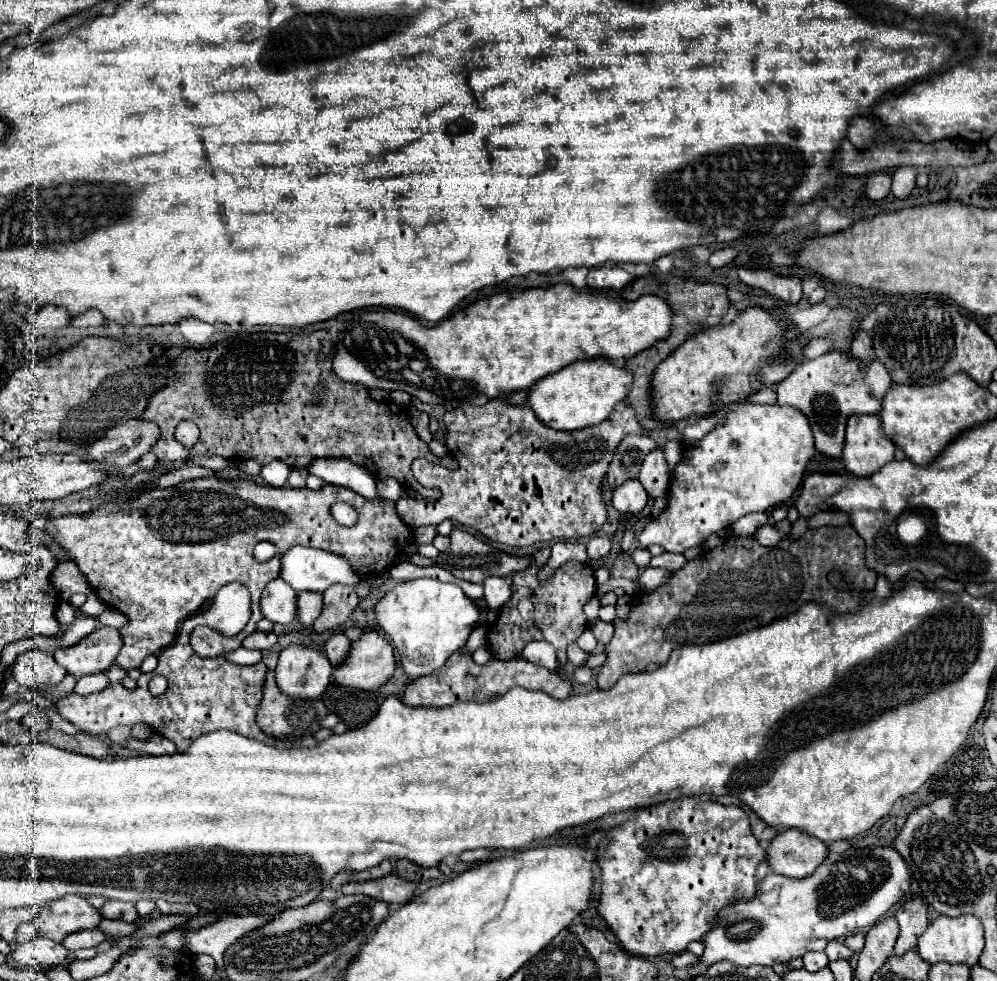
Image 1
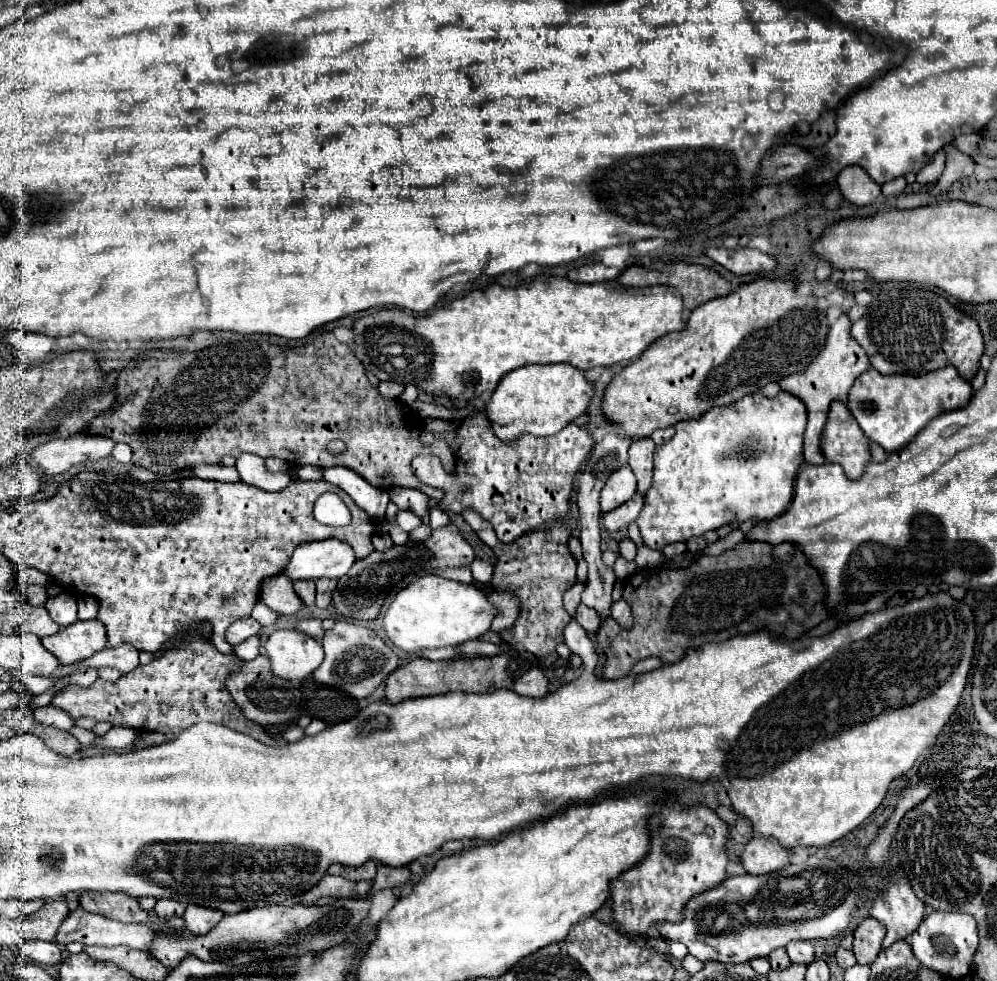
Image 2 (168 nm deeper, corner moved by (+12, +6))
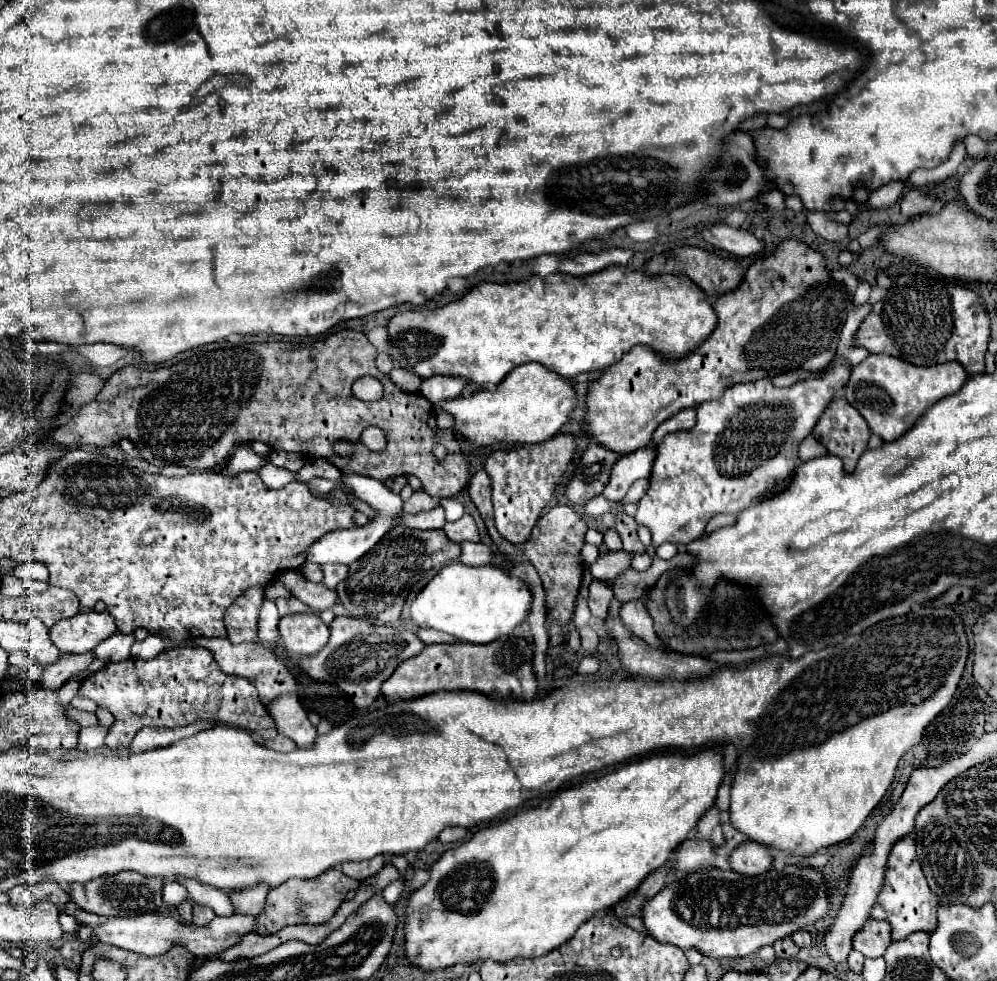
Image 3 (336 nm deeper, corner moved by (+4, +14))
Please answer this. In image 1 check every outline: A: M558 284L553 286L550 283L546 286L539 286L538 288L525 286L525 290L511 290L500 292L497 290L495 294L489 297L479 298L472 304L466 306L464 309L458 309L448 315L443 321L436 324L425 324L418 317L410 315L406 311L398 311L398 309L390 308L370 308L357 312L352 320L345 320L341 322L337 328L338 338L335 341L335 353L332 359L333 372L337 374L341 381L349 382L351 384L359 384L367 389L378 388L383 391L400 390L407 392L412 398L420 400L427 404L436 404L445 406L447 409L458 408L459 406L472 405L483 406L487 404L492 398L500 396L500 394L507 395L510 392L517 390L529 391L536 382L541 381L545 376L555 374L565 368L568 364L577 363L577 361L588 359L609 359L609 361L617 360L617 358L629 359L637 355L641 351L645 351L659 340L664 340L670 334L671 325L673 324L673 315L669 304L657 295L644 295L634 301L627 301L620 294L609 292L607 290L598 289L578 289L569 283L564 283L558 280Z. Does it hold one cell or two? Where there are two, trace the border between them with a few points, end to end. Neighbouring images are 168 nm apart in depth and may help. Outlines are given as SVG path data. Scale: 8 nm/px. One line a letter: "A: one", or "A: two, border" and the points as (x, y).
A: one

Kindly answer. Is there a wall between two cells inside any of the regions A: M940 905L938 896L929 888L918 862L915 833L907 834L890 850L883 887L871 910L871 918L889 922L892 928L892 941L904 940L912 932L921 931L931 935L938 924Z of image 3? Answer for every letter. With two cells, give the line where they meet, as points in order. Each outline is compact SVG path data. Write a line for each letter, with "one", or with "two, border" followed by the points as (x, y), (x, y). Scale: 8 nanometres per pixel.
A: one

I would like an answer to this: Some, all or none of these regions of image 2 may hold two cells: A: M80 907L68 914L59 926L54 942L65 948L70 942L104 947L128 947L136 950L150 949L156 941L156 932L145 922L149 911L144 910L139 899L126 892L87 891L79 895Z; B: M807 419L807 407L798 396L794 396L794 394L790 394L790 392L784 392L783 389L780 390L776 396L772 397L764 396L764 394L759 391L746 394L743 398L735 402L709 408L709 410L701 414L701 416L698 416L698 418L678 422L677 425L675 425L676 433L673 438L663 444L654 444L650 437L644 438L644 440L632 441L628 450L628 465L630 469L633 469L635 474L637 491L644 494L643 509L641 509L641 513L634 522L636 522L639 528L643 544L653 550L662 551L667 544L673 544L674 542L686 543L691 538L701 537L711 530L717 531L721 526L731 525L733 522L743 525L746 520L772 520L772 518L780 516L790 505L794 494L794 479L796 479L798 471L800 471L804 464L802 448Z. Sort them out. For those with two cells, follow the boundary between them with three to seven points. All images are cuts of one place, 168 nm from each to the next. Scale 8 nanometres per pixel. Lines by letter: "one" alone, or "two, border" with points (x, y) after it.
A: two, border (79, 907), (122, 922), (144, 923)
B: two, border (655, 444), (652, 453), (651, 484), (644, 495)

